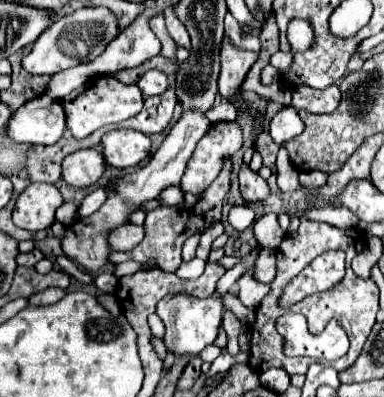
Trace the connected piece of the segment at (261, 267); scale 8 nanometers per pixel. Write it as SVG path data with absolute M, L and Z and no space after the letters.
M261 249L253 267L253 277L263 283L271 283L275 279L275 253L271 249Z

